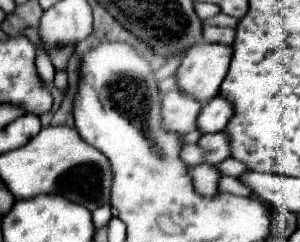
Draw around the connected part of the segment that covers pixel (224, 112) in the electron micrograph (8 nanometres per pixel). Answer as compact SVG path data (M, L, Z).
M218 94L200 112L198 130L204 134L212 134L212 130L224 130L232 116L234 116L232 102L228 98L224 98L222 94Z

